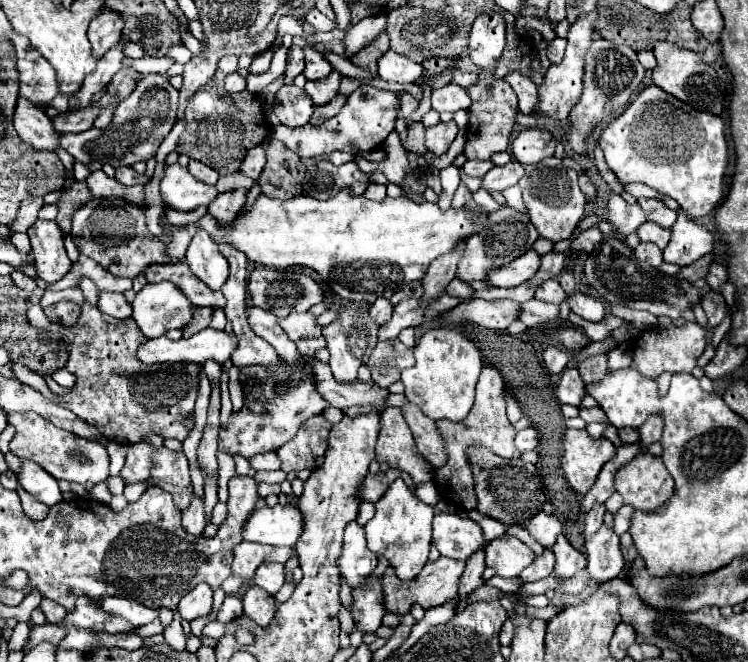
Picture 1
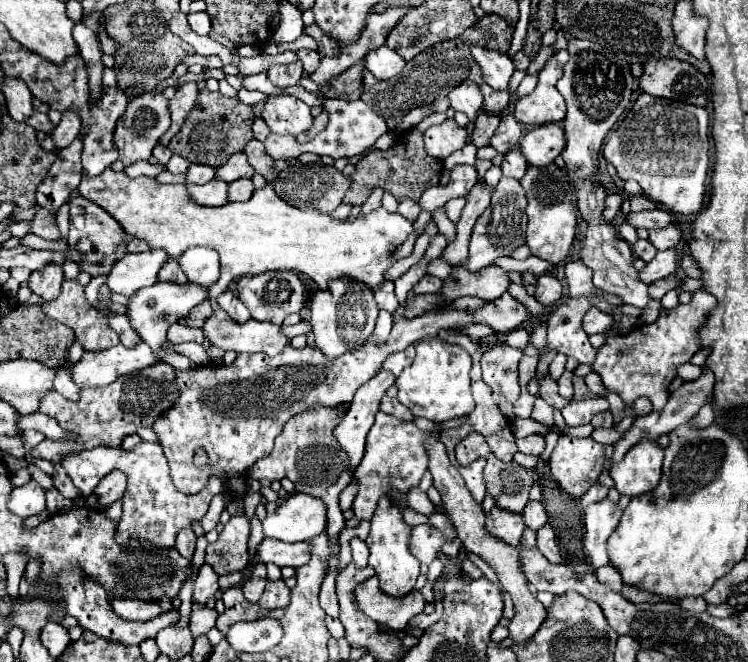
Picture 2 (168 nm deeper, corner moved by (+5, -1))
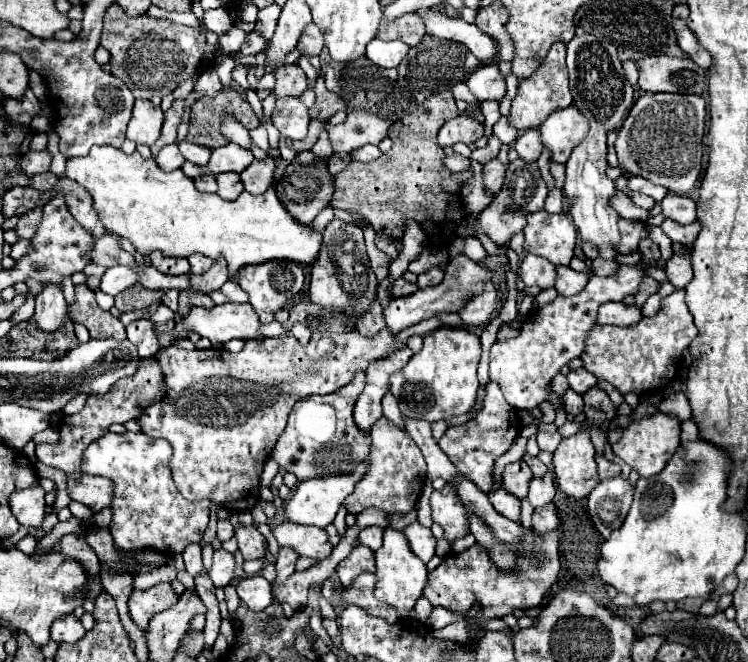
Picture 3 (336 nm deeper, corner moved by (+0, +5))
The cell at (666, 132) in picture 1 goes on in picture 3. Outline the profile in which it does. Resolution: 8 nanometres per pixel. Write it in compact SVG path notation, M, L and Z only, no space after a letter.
M644 94L640 96L616 138L618 164L626 174L642 176L652 184L666 186L670 192L692 194L700 176L702 136L706 102L690 94Z

